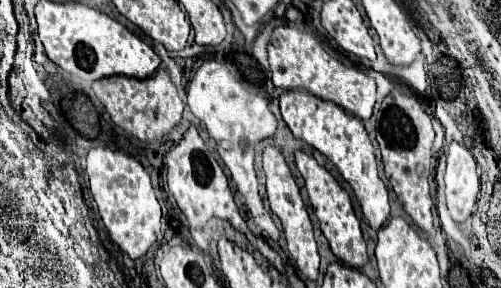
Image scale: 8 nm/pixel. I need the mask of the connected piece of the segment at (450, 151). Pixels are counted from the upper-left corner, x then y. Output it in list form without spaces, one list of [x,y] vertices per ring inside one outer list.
[[[453,142],[447,148],[447,170],[445,170],[445,196],[447,208],[455,222],[465,222],[477,204],[479,174],[473,154]]]

